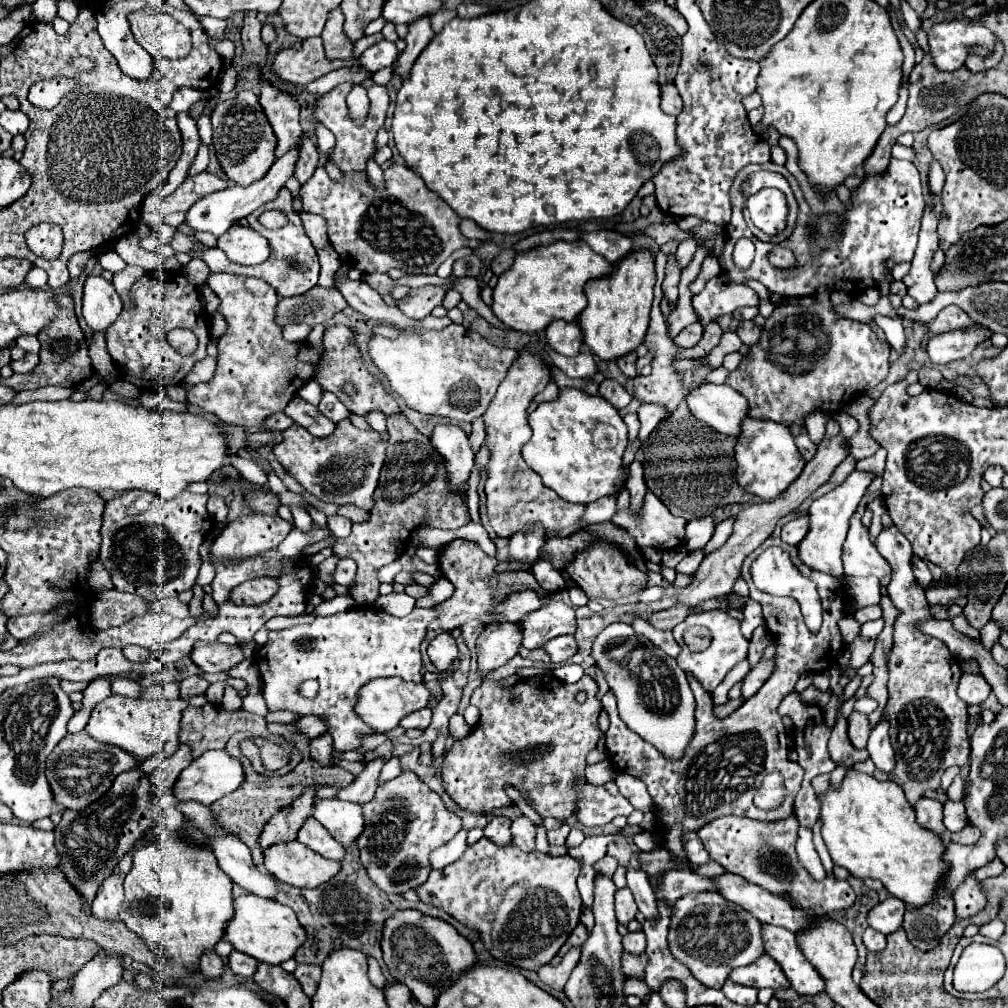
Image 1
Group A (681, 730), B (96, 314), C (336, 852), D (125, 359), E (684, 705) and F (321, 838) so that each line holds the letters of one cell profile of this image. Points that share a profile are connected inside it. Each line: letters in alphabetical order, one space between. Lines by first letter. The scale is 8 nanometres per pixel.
A E
B
C F
D

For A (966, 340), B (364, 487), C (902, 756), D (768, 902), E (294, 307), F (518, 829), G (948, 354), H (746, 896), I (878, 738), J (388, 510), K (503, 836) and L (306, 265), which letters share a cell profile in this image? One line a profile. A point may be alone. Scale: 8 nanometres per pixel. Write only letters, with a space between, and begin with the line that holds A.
A G
B
C
D H
E
F
I
J
K
L

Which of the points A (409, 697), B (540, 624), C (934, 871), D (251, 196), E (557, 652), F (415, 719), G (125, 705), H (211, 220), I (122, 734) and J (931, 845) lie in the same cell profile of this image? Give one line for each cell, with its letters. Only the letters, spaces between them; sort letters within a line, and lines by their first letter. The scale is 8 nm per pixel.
A
B
C J
D H
E
F
G I

